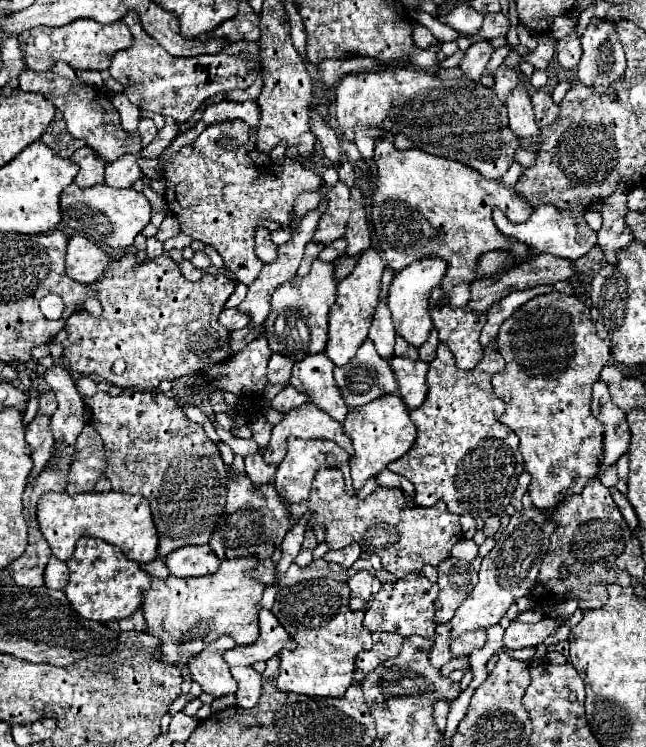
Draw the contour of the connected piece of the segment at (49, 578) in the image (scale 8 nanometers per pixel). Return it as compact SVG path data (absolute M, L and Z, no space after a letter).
M50 557L48 565L44 569L44 581L46 581L46 587L50 587L50 589L64 589L64 585L68 583L66 563L58 561L56 557Z

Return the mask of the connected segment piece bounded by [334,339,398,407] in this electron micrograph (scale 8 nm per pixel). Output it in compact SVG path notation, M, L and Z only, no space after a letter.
M368 339L348 365L334 369L334 379L350 407L360 407L376 397L398 391L388 359L380 357L374 343Z

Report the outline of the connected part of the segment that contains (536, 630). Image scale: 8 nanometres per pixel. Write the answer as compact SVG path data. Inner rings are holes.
M546 617L536 625L528 625L528 623L510 623L510 627L504 633L504 647L506 649L522 649L522 647L530 647L530 645L540 645L544 643L546 637L550 637L558 627L562 627L562 619L552 619Z

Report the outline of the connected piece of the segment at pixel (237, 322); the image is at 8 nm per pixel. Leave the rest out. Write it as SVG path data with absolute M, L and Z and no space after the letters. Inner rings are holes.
M224 309L224 311L220 313L220 323L222 323L226 329L234 331L234 329L246 327L246 325L250 323L250 317L246 317L246 313L238 313L238 309Z

